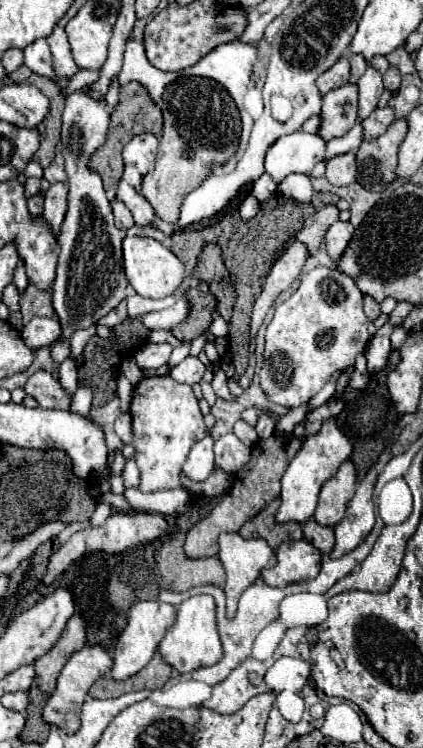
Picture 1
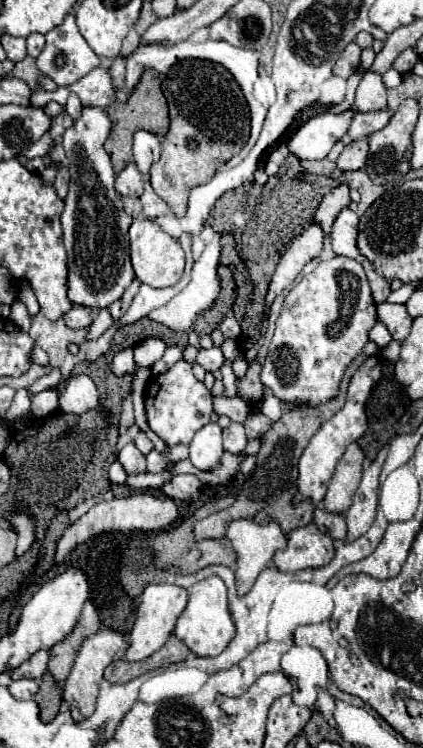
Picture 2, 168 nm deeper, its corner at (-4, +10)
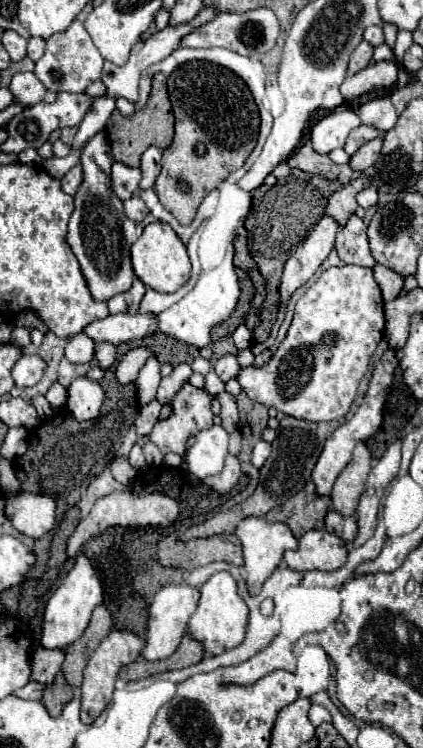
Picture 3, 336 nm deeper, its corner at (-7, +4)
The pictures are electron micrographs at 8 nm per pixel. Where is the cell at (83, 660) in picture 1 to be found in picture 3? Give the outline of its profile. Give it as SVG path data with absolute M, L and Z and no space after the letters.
M112 631L94 651L94 655L90 657L86 671L84 671L84 683L82 683L82 711L80 711L80 719L82 723L90 725L96 721L96 717L106 709L106 705L112 701L112 693L114 693L114 683L118 679L118 673L124 665L134 663L144 647L144 639L140 639L138 635L134 635L132 631Z

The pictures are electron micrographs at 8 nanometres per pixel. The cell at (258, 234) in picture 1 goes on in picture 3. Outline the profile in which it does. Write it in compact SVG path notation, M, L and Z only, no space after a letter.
M294 169L286 179L280 179L272 189L268 189L258 201L256 201L256 191L252 193L252 209L246 219L246 229L250 235L250 253L258 261L258 269L262 271L262 277L266 279L266 293L268 293L260 313L262 323L254 329L254 341L258 343L266 341L276 321L278 303L280 303L278 285L280 285L280 275L282 275L284 263L288 261L290 249L308 237L310 229L314 229L318 219L322 219L328 197L340 187L342 187L340 181L328 181L322 175L312 175L300 169Z

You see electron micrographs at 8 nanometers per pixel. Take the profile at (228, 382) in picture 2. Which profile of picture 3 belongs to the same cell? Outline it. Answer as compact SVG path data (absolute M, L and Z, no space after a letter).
M358 265L330 267L296 303L288 335L280 343L272 359L266 365L262 365L262 369L244 367L238 375L238 383L252 401L262 403L266 407L274 407L284 415L306 421L342 419L348 413L356 397L356 389L368 371L378 341L384 337L384 323L384 301L380 295L380 287L372 275L372 269Z

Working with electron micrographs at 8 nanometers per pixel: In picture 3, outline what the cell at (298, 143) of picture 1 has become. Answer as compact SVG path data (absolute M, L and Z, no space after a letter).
M342 111L318 121L310 133L310 141L318 153L330 153L344 147L346 137L360 125L360 117L354 111Z

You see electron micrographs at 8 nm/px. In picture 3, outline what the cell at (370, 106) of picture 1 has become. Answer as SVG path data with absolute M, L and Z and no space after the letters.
M378 97L378 99L372 99L372 101L364 103L360 107L358 115L360 115L364 125L372 125L378 131L390 131L398 121L394 105L390 103L388 97Z

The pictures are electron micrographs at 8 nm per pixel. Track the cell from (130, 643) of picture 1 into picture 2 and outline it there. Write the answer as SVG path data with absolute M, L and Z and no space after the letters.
M147 585L143 595L141 595L141 603L137 607L137 619L135 625L129 633L129 649L125 653L127 661L143 661L147 659L151 653L159 651L163 647L163 643L167 641L167 637L173 633L175 623L179 619L179 615L183 613L187 605L187 591L183 587L177 585Z

